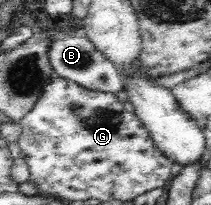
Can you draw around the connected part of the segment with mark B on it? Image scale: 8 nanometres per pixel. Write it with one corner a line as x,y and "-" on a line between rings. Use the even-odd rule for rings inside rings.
82,29
55,36
51,48
49,48
48,62
51,64
54,74
76,82
85,88
112,95
123,90
123,76
119,72
119,68
95,47

